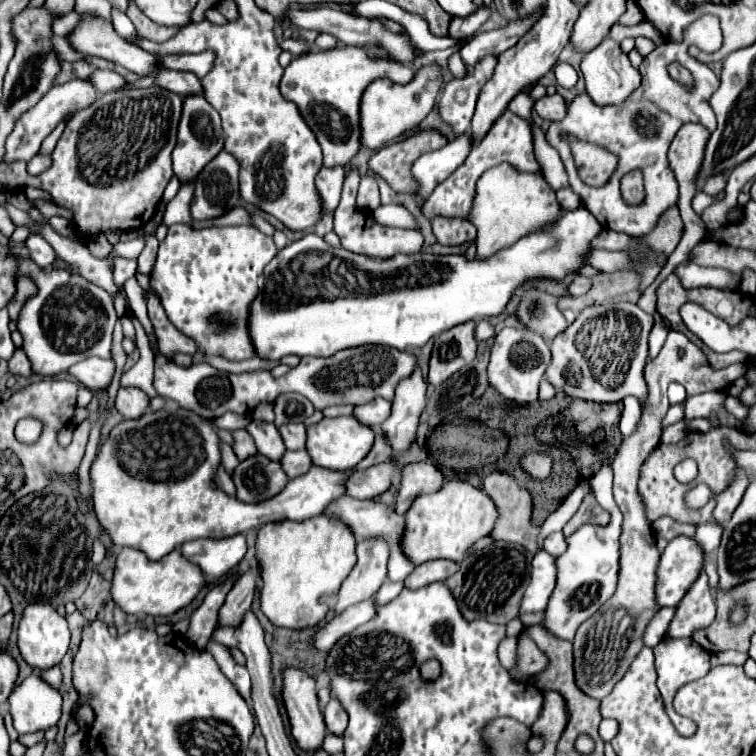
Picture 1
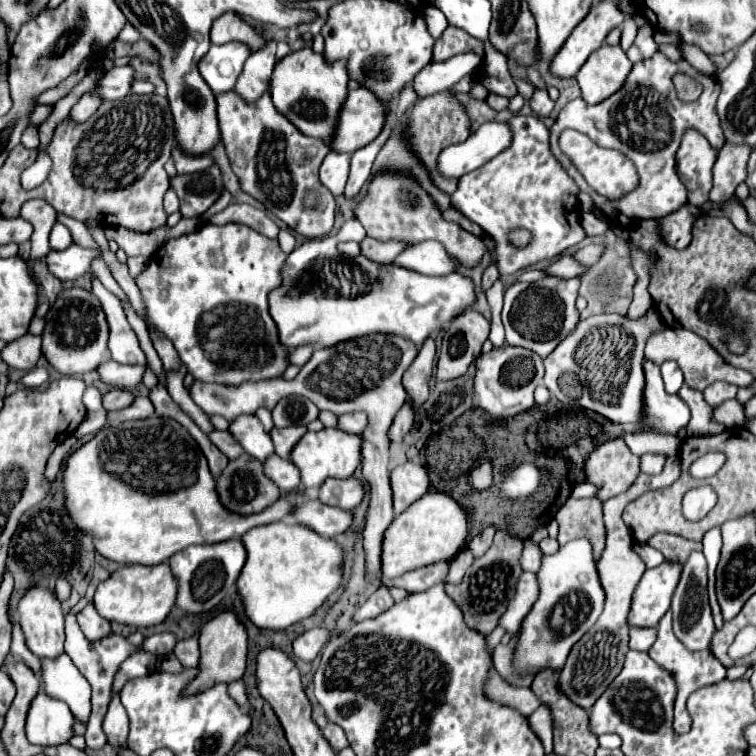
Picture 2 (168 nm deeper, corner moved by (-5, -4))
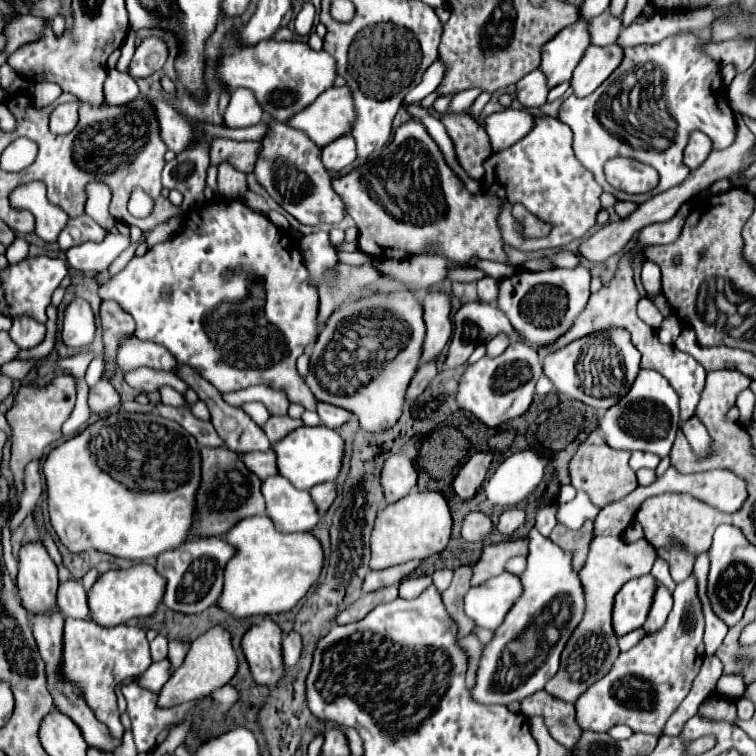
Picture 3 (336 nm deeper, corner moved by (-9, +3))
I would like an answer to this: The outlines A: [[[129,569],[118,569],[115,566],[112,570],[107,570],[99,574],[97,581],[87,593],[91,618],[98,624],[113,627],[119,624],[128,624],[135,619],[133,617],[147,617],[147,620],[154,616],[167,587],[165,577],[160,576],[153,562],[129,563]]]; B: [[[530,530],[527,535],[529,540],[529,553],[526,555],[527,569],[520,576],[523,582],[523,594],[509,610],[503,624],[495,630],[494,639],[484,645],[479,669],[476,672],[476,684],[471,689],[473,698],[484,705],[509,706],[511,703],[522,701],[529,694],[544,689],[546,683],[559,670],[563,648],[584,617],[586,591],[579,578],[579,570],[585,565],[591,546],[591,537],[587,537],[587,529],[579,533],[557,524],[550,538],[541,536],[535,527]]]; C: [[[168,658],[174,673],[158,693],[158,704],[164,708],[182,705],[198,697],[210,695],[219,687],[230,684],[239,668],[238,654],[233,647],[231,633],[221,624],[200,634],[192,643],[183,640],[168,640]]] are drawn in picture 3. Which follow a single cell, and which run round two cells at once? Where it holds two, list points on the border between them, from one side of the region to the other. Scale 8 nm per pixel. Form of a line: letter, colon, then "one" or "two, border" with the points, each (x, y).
A: one
B: two, border (549, 538), (571, 552), (573, 566), (578, 570)
C: two, border (190, 643), (182, 662), (175, 670)

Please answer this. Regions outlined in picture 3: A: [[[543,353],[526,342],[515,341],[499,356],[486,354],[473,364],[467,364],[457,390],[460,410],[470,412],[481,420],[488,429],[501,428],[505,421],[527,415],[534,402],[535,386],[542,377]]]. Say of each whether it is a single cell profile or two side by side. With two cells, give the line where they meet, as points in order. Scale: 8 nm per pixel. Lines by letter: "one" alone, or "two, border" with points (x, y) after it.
A: one

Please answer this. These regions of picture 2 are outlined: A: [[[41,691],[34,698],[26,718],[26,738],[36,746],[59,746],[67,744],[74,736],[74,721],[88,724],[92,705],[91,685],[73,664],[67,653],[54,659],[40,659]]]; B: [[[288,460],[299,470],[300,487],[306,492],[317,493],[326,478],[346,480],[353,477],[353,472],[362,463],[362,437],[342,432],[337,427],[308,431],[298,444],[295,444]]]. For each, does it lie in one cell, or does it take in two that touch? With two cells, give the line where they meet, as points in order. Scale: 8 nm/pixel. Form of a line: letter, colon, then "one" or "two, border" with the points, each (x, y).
A: two, border (41, 691), (63, 702), (75, 719)
B: one

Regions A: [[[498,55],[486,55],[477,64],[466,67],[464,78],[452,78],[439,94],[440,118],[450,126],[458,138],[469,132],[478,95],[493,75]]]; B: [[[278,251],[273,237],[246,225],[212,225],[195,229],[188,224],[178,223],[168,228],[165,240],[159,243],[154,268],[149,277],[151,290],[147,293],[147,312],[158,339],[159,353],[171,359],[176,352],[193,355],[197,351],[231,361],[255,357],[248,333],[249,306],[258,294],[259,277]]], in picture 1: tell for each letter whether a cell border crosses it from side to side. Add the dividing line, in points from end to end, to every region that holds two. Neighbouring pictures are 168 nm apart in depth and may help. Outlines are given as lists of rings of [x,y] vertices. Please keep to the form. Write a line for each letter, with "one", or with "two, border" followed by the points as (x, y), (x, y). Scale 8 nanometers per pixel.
A: one
B: two, border (151, 290), (160, 301), (166, 317), (180, 331), (192, 338), (199, 350)

